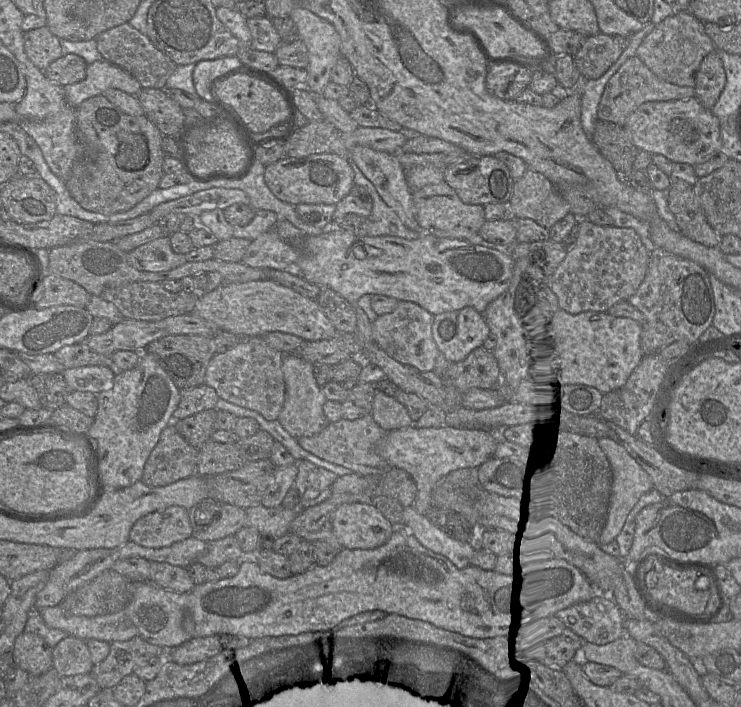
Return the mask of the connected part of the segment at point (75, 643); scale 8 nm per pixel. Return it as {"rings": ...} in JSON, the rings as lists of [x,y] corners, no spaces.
{"rings":[[[74,636],[61,640],[52,649],[52,661],[61,677],[89,674],[94,666],[85,641]]]}

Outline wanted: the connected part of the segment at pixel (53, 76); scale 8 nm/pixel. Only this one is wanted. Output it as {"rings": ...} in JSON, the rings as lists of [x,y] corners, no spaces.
{"rings":[[[72,53],[62,55],[43,72],[49,80],[64,87],[84,80],[87,66],[81,56]]]}

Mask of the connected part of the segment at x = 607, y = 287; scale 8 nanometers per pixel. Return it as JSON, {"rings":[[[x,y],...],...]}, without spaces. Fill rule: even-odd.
{"rings":[[[586,218],[579,219],[578,227],[578,238],[573,248],[567,251],[564,261],[550,278],[557,312],[570,314],[586,311],[607,312],[616,303],[627,301],[636,293],[646,275],[650,252],[632,228],[599,226]]]}

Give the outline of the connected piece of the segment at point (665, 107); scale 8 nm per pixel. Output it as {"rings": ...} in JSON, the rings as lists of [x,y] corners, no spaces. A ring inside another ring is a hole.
{"rings":[[[696,97],[645,102],[630,114],[623,127],[639,150],[663,155],[674,163],[701,164],[722,147],[719,119]]]}

